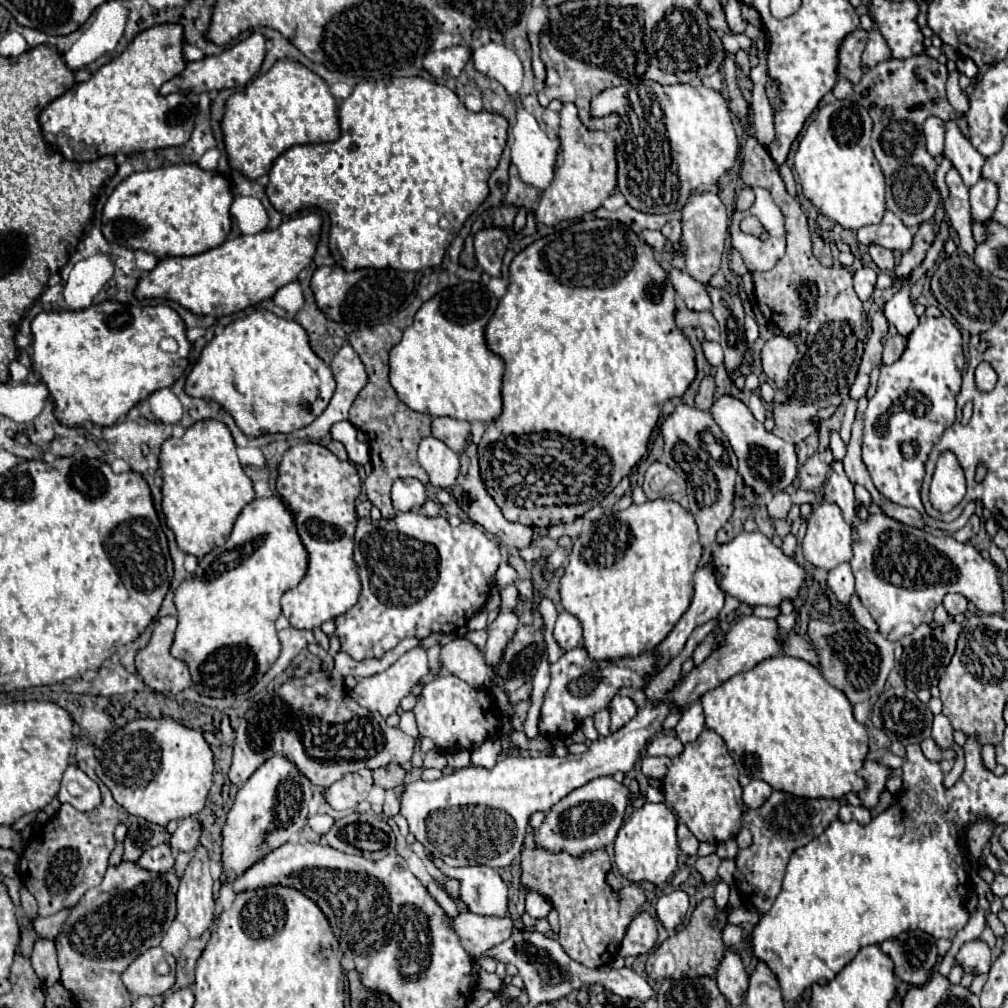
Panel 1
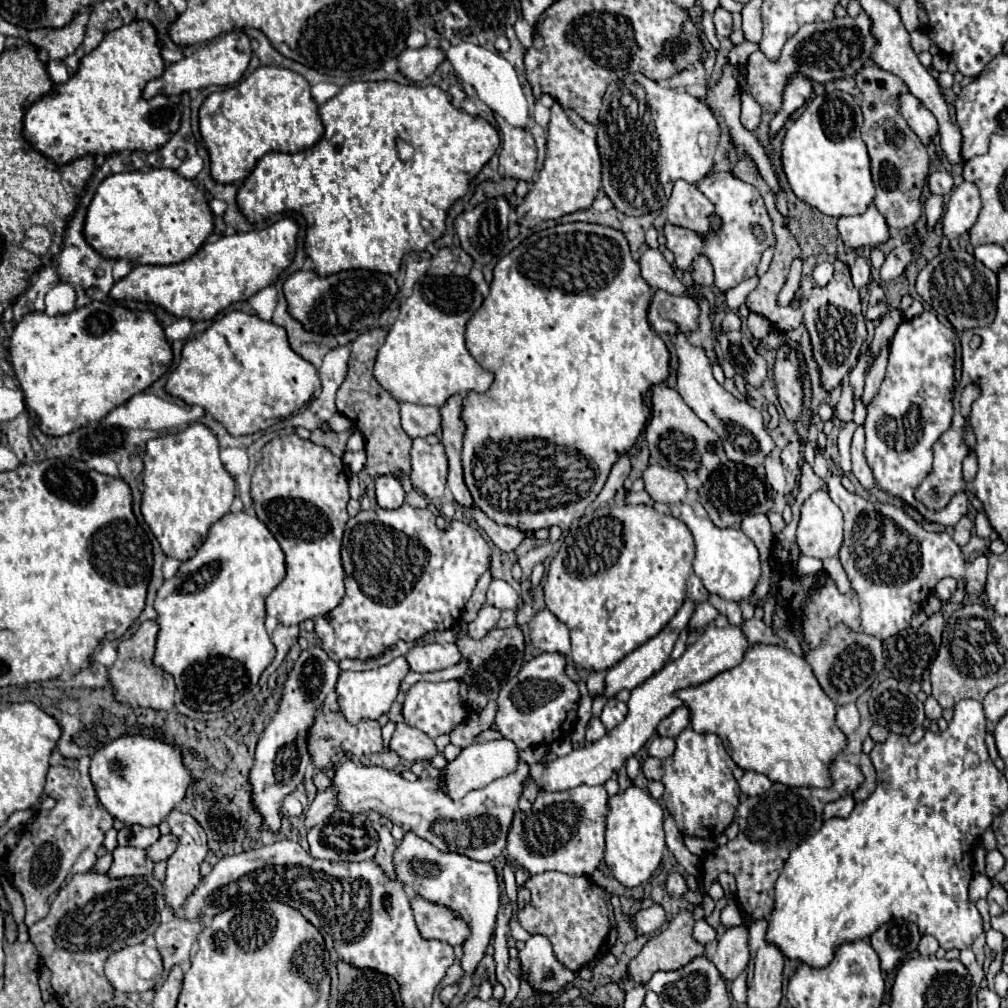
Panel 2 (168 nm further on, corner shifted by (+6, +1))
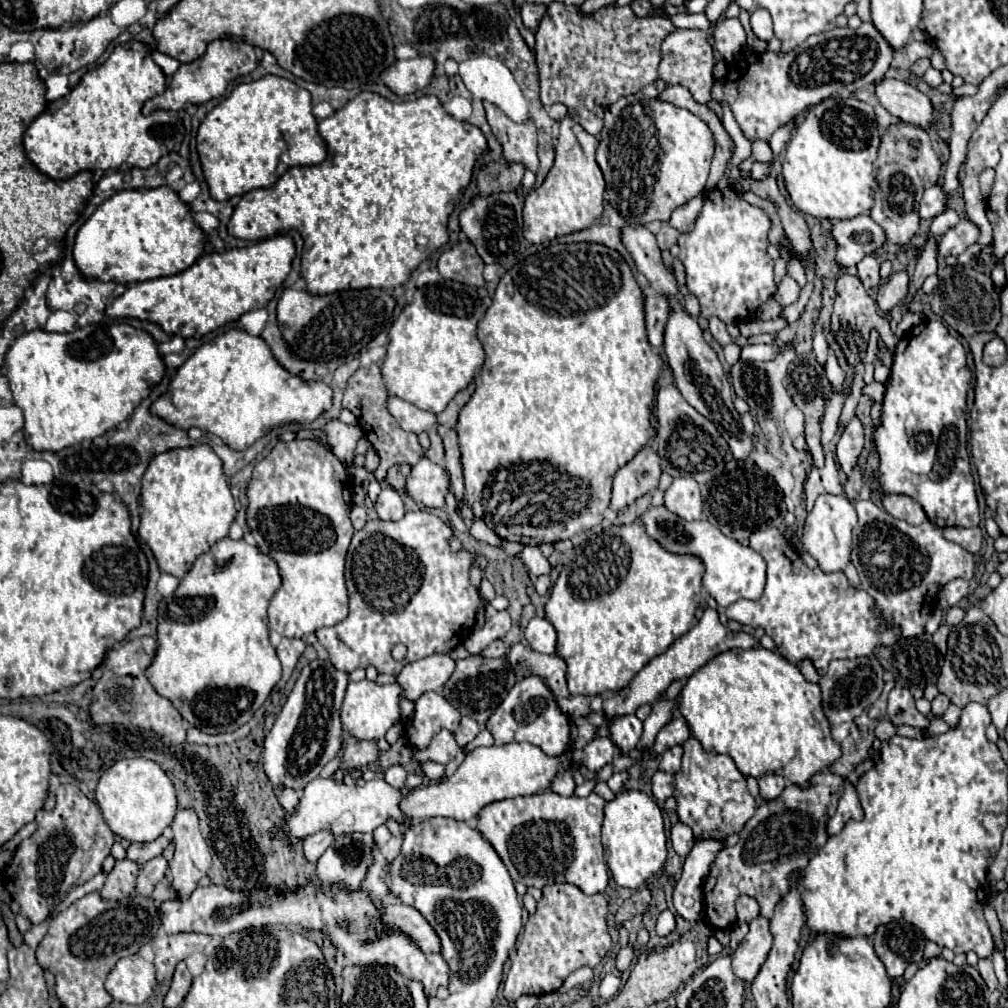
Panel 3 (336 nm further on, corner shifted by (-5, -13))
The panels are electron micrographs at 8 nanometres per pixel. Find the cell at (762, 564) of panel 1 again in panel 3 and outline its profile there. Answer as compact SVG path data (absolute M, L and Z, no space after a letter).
M660 505L660 507L648 507L646 513L640 517L640 523L644 525L648 537L660 543L666 551L674 555L694 555L702 561L704 565L702 585L718 601L718 605L728 607L740 597L758 599L762 595L764 583L766 583L764 559L750 547L740 545L732 537L726 537L710 521L682 521L678 515L670 513L664 505Z

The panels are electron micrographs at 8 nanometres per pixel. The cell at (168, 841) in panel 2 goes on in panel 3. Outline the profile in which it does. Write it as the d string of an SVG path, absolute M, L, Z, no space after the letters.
M158 855L156 859L142 865L136 879L136 895L150 897L154 891L154 885L164 877L166 869L168 869L168 861L164 859L164 855Z

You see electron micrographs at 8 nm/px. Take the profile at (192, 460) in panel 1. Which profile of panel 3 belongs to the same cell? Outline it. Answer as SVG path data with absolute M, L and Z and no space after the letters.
M206 443L186 447L186 449L172 449L156 455L148 465L146 473L142 475L140 497L142 497L144 511L140 515L138 535L154 553L160 573L170 573L178 579L182 579L188 573L188 567L192 567L198 555L202 555L204 551L208 551L208 547L212 547L216 541L228 535L228 527L236 515L234 497L230 495L230 485L222 471L222 461Z

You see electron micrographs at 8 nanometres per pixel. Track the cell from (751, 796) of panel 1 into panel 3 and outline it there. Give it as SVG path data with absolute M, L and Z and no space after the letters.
M764 775L758 779L760 785L760 795L762 799L776 799L776 795L780 795L786 787L786 779L780 775Z

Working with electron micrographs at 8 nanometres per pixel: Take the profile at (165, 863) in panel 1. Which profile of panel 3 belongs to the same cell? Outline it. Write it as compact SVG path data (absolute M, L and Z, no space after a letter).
M130 859L116 861L114 869L108 873L104 887L98 891L100 897L104 901L116 901L116 899L124 899L124 897L132 895L132 887L136 883L138 869L140 867L136 863L132 863Z

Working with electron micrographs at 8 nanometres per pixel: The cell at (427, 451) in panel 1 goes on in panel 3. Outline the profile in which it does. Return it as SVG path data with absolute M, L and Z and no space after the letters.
M420 459L406 477L406 493L424 507L444 509L446 491L448 491L446 471L428 459Z

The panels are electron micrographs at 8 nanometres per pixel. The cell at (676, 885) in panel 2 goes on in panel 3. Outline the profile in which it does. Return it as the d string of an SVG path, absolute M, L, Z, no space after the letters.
M700 839L694 843L692 851L684 859L682 875L674 887L674 905L676 905L676 911L688 921L696 921L702 913L702 907L704 907L702 883L720 847L724 847L722 841Z

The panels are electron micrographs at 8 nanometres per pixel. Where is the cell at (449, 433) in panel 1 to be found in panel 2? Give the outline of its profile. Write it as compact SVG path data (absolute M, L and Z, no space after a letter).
M401 405L401 425L409 437L427 437L427 435L441 435L441 413L437 407L429 405Z

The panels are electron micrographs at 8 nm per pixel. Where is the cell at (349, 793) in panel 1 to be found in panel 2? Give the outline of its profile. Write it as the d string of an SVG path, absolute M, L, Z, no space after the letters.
M327 787L323 791L317 791L313 803L309 805L309 811L305 817L305 827L311 829L313 825L325 821L337 807L339 807L339 803L337 803L337 789L335 787Z

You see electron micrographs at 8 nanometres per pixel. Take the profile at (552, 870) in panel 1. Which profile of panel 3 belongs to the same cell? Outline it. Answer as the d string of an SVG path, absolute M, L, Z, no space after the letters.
M554 883L542 887L542 899L524 925L524 935L504 979L504 997L516 1001L520 995L546 995L558 991L566 977L580 967L594 967L610 951L606 925L608 903L602 893L586 895L576 885Z

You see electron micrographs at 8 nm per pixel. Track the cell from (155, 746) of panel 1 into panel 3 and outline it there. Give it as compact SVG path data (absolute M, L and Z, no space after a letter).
M120 759L108 767L98 781L96 803L114 835L140 843L158 839L162 831L172 823L178 809L172 781L160 769L160 765L148 759Z

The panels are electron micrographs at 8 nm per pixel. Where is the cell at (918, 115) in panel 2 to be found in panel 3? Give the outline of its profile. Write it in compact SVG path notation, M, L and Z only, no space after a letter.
M880 79L876 83L876 97L888 113L900 117L904 123L922 127L924 131L934 125L934 107L930 99L906 81Z

